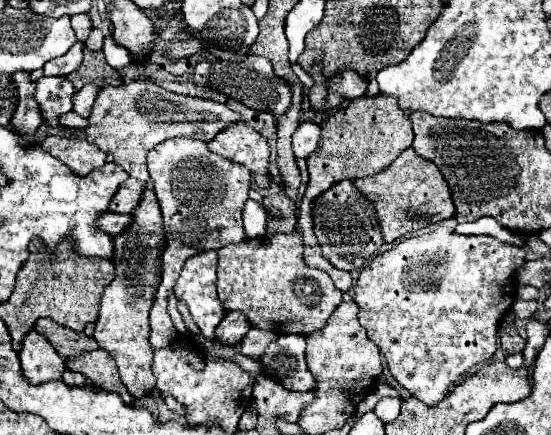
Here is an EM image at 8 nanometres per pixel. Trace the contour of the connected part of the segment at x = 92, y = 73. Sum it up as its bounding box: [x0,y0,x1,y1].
[68,47,124,91]

